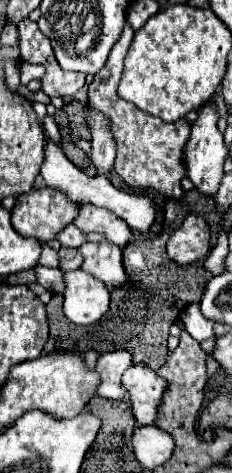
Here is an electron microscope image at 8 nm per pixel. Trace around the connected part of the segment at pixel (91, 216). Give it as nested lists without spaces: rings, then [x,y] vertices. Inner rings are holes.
[[[80,204],[76,226],[84,232],[102,232],[106,240],[118,244],[120,248],[124,248],[134,238],[126,222],[118,220],[118,216],[110,214],[108,210],[102,210],[90,204]]]

